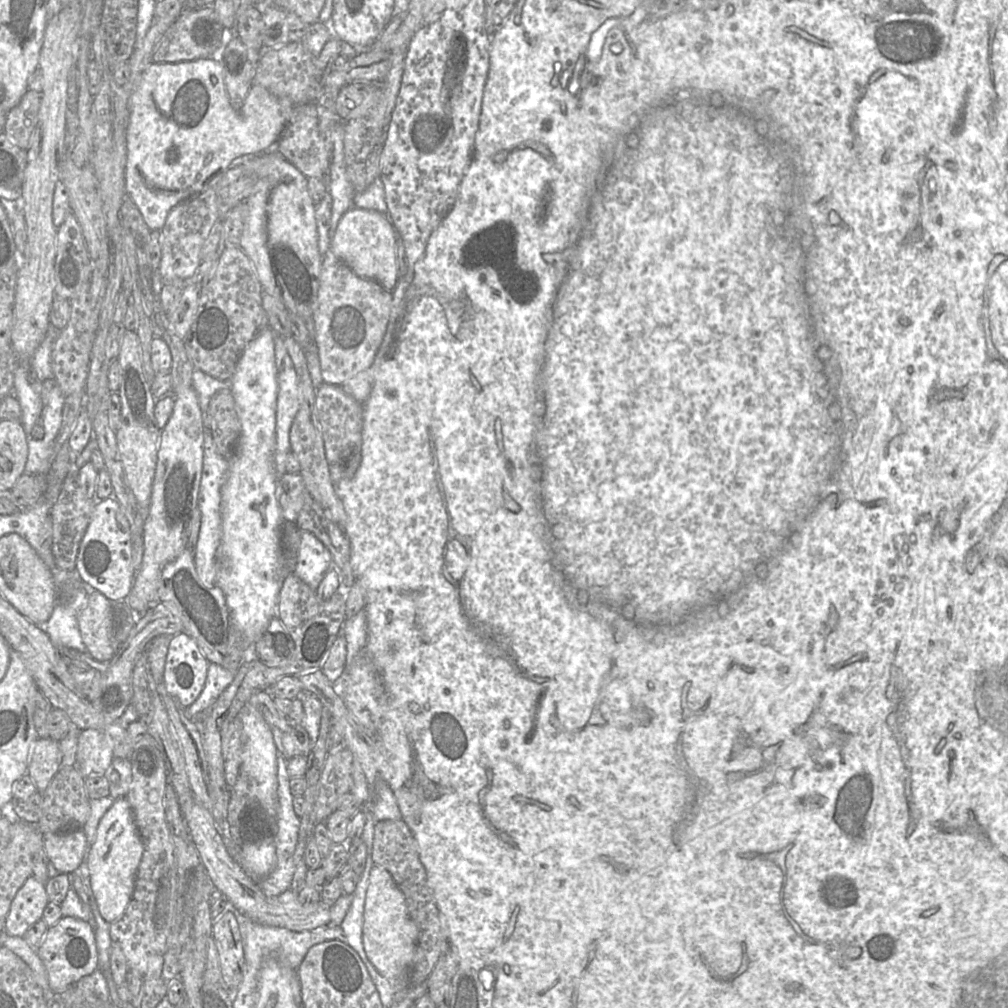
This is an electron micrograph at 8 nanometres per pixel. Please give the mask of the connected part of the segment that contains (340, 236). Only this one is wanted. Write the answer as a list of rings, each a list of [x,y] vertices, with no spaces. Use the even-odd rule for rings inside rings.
[[[352,206],[341,218],[331,241],[334,255],[358,276],[374,280],[393,292],[400,275],[397,261],[396,230],[388,214]]]

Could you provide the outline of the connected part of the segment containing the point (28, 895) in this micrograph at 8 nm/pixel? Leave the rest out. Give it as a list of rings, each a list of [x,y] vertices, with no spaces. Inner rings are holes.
[[[33,875],[28,877],[11,902],[4,932],[11,936],[23,937],[29,926],[41,920],[48,902],[44,883]]]

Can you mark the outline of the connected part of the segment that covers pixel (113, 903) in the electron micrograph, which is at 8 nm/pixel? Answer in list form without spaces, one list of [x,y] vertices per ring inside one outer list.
[[[125,796],[116,799],[99,821],[94,842],[86,855],[88,879],[101,917],[113,923],[124,914],[131,899],[136,872],[143,854],[143,842]]]

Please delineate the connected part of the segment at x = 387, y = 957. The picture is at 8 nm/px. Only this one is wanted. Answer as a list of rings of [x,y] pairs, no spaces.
[[[374,865],[366,892],[362,930],[365,953],[394,990],[402,993],[408,987],[408,971],[417,940],[417,928],[411,920],[403,893],[394,882],[391,874],[384,868]]]

